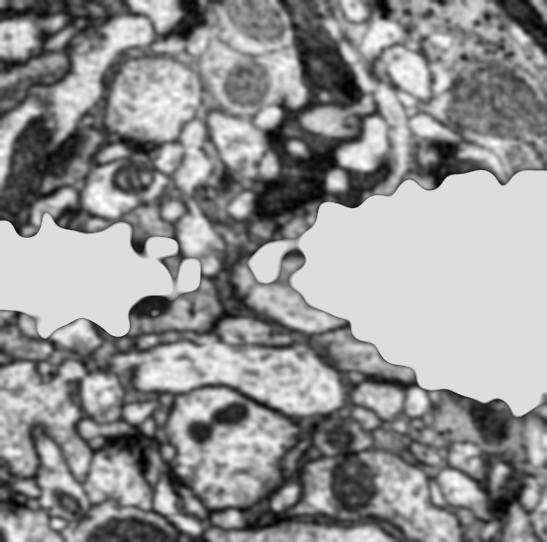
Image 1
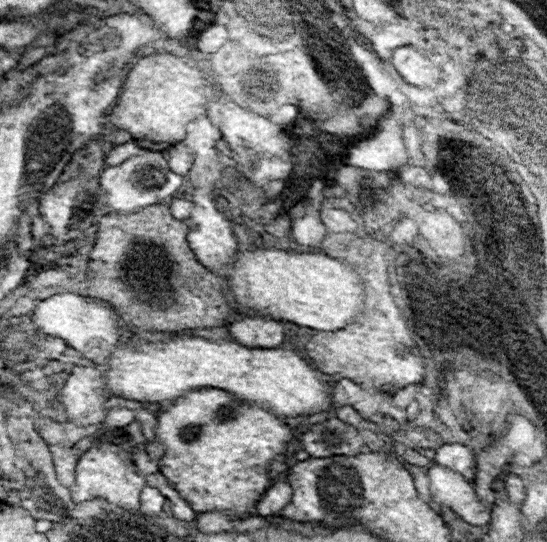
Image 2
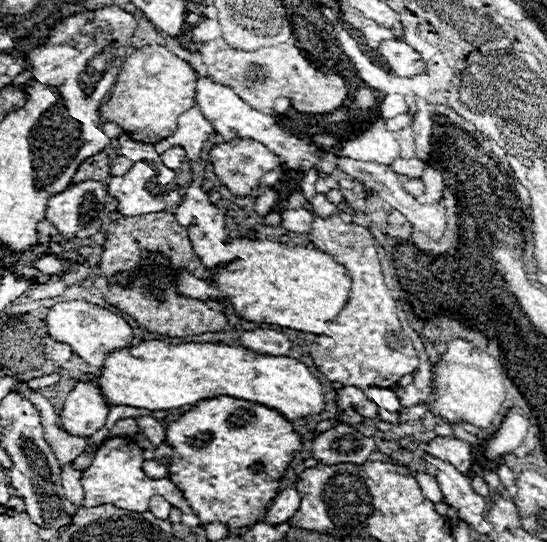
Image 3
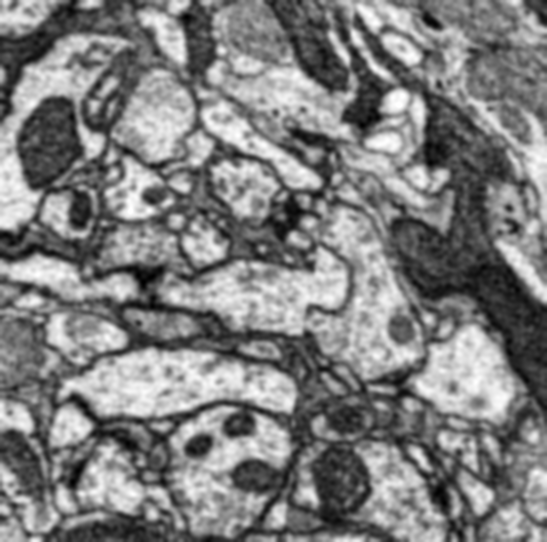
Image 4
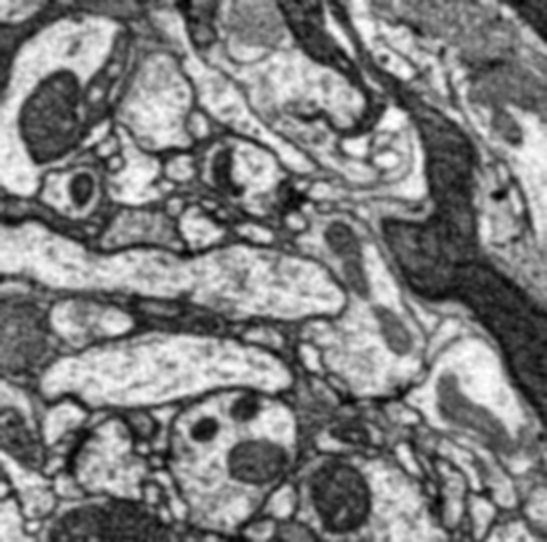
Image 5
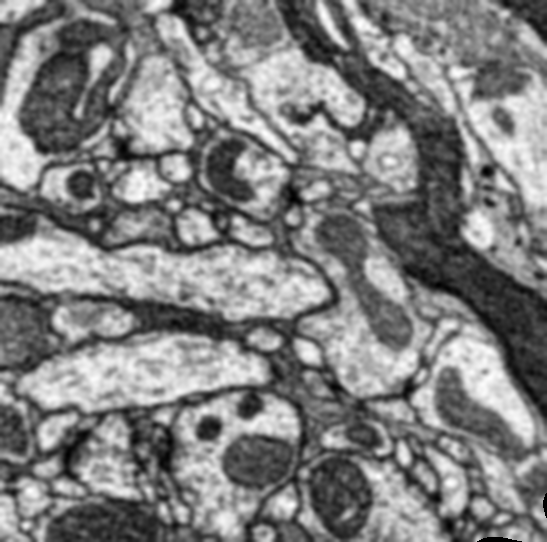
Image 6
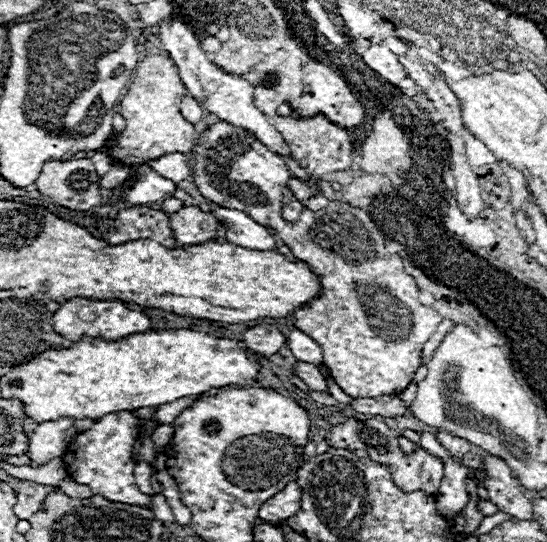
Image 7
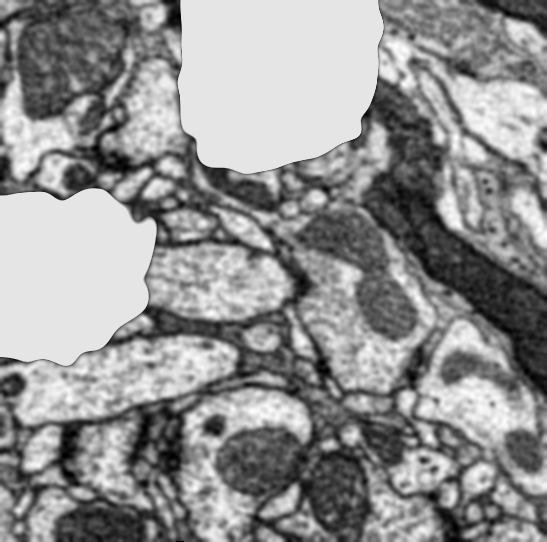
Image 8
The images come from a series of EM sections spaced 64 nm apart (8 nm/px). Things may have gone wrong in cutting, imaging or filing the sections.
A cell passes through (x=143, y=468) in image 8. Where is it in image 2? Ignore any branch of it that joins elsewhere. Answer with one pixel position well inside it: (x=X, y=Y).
(x=152, y=500)

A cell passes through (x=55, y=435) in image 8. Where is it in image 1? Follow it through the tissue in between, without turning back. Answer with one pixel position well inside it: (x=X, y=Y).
(x=101, y=394)

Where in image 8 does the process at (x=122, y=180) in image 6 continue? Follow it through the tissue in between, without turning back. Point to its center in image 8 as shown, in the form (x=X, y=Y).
(x=157, y=188)

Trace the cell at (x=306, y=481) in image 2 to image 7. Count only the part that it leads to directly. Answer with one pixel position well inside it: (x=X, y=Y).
(x=350, y=508)

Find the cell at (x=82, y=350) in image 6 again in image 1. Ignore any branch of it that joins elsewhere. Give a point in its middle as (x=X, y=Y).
(x=291, y=380)

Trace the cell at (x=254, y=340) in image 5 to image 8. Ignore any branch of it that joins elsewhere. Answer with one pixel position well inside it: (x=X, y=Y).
(x=265, y=338)

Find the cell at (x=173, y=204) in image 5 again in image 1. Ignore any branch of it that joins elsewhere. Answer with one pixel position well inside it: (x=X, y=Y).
(x=172, y=212)

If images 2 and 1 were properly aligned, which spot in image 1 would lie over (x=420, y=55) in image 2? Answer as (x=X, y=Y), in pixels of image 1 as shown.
(x=407, y=57)

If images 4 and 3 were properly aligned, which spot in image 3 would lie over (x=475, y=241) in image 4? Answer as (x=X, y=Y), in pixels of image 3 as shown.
(x=467, y=249)

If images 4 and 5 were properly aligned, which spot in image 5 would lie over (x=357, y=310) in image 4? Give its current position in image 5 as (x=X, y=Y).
(x=356, y=325)

